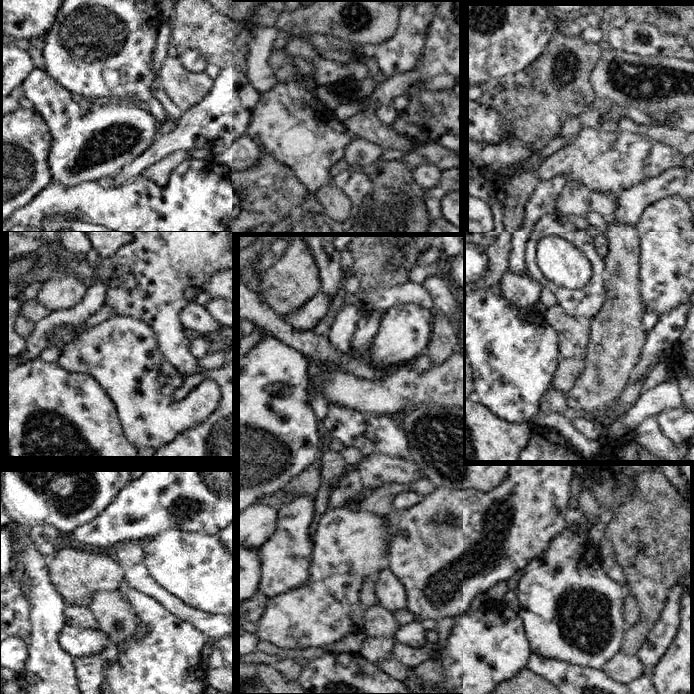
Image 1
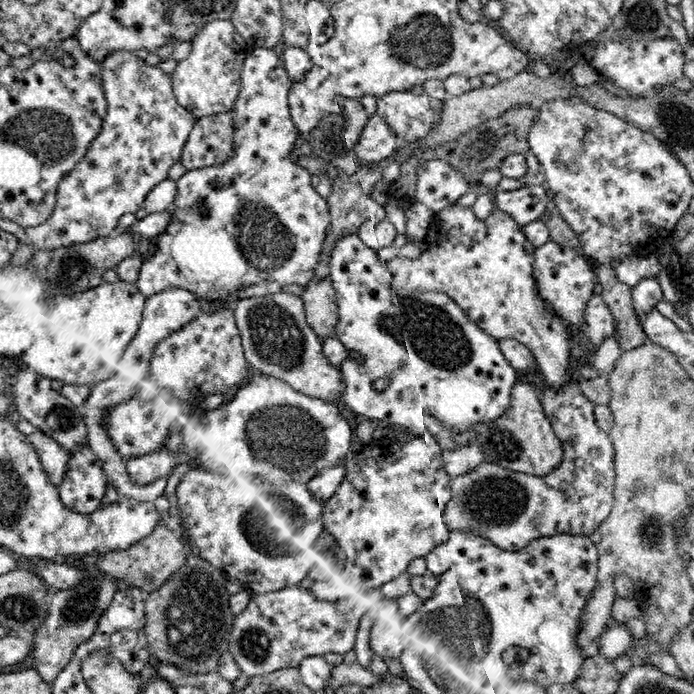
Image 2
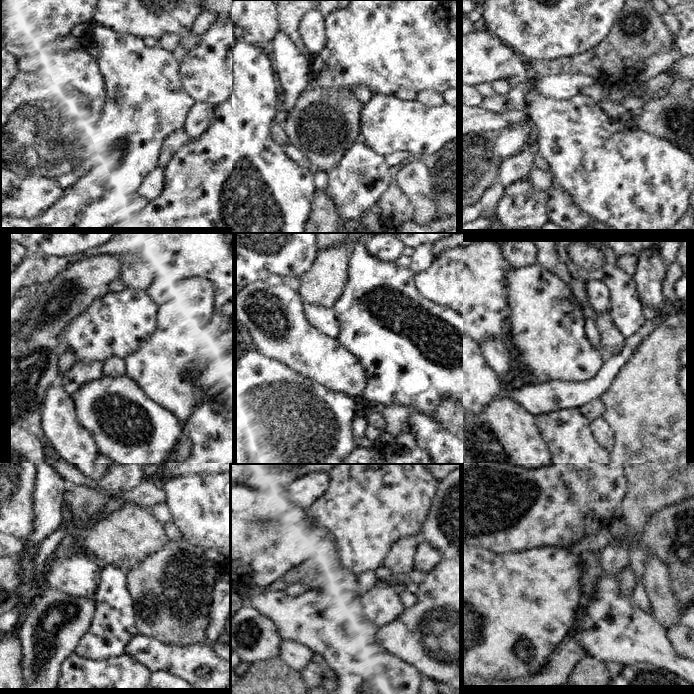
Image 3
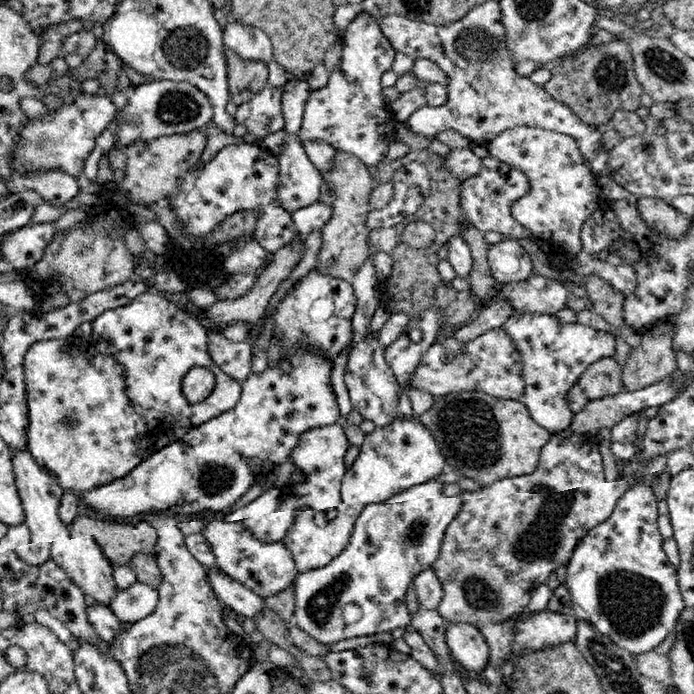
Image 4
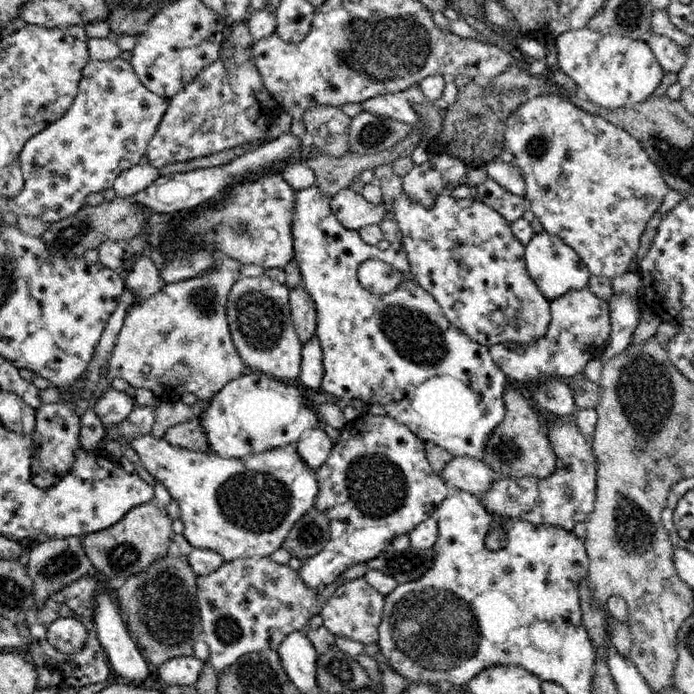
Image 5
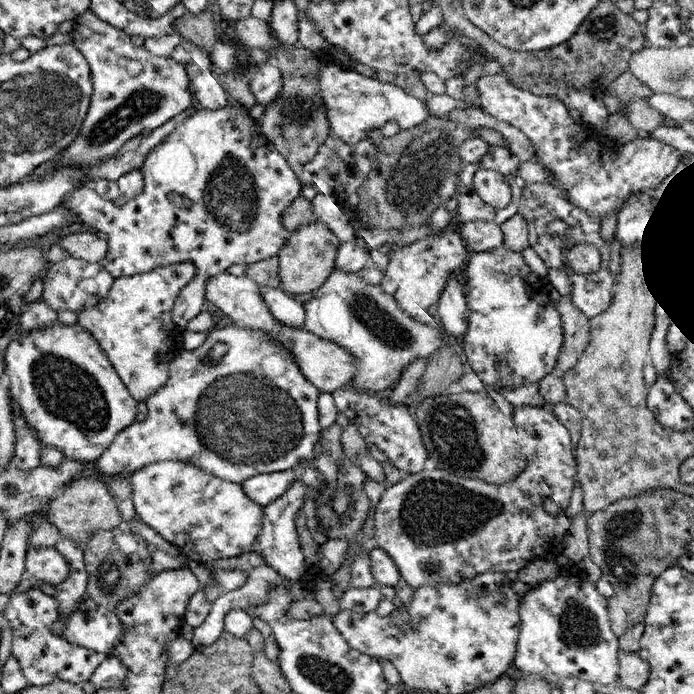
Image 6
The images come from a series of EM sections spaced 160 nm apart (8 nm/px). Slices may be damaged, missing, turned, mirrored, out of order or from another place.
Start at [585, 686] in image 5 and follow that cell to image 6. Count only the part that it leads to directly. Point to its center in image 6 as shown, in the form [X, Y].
[452, 639]

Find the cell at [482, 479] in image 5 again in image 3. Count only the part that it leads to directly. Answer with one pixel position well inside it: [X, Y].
[451, 455]

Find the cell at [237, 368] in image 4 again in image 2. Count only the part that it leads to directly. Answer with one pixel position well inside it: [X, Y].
[254, 220]

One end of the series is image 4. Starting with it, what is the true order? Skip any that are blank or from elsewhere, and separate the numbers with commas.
4, 1, 6, 3, 2, 5

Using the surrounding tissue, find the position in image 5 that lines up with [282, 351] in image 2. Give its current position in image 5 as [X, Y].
[260, 335]

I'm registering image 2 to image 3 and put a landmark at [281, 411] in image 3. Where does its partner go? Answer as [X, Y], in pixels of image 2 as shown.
[278, 423]

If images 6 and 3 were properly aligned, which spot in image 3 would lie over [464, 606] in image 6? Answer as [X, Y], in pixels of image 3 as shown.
[505, 591]

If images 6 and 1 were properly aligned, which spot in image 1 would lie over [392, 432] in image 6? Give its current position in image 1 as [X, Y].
[391, 456]

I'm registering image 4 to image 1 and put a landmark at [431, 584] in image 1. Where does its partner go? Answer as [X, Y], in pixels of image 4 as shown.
[470, 573]

